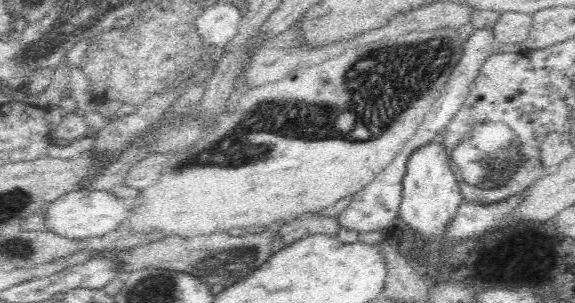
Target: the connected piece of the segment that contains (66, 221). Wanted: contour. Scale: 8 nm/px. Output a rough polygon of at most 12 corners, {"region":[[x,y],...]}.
{"region":[[79,189],[44,207],[71,239],[107,235],[127,218],[110,191]]}

